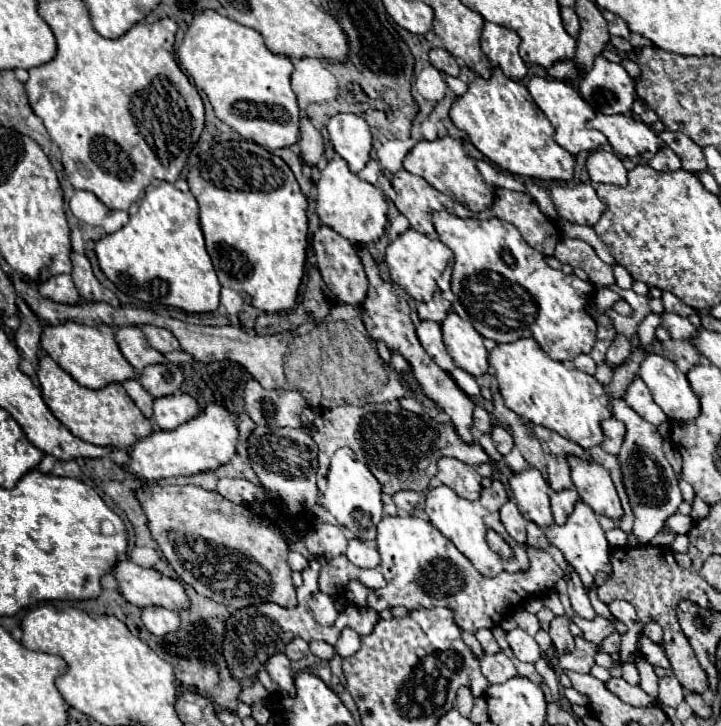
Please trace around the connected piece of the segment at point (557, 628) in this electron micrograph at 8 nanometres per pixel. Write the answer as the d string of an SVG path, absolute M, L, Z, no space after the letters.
M555 616L551 620L549 634L551 634L551 640L553 640L553 644L555 644L555 648L557 648L559 654L569 652L569 650L575 648L573 634L569 632L569 618L567 616Z

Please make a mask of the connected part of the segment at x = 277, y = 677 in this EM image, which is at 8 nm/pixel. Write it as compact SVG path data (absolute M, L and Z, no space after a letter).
M277 652L275 656L267 658L265 670L269 672L269 676L279 684L281 692L285 694L293 694L293 676L291 676L291 666L289 666L289 658L283 652Z

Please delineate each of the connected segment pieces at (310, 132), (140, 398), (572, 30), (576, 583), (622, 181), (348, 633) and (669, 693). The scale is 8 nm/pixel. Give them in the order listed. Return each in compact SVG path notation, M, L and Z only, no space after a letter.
M307 116L301 118L299 130L301 130L299 146L301 146L303 162L309 164L309 166L315 166L319 162L319 158L323 156L323 138L321 138L321 132L311 124L311 120Z
M129 378L123 382L123 388L127 390L127 394L133 398L133 402L141 408L141 412L151 418L151 406L153 406L153 396L139 384L139 380Z
M561 6L561 18L565 30L575 38L579 34L579 18L577 18L575 10L569 6Z
M575 572L571 574L571 580L567 584L569 584L569 600L571 600L571 606L573 606L575 614L579 618L593 620L597 614L595 614L595 610L589 602L589 596L587 596L587 592L585 592L585 588L583 588L583 584L581 584L581 580Z
M593 152L587 158L587 172L591 182L605 182L615 186L627 186L627 170L613 152Z
M343 628L343 632L339 634L339 640L335 644L335 652L345 658L345 656L355 654L359 650L359 646L361 646L359 634L355 630L351 630L351 628Z
M671 674L671 676L663 676L659 680L659 700L671 708L677 708L683 702L685 694L683 694L683 686L679 684L679 680Z

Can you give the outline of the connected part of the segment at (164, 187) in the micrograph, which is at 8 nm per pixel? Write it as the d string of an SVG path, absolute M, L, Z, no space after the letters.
M159 182L159 186L147 190L141 198L137 212L129 216L127 226L107 234L95 244L99 266L103 274L125 294L143 300L157 302L163 306L175 306L185 312L215 312L219 306L219 280L213 262L205 248L203 230L199 224L199 204L191 192L181 192L173 184Z

